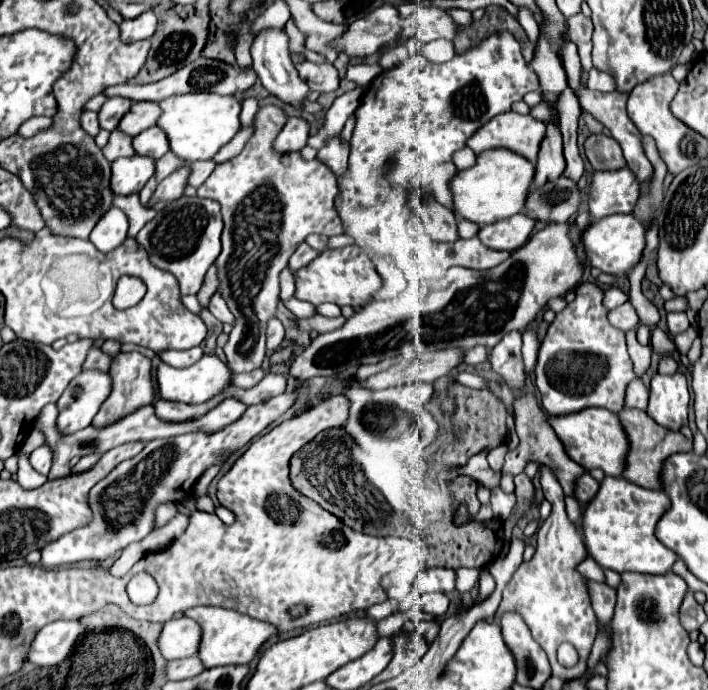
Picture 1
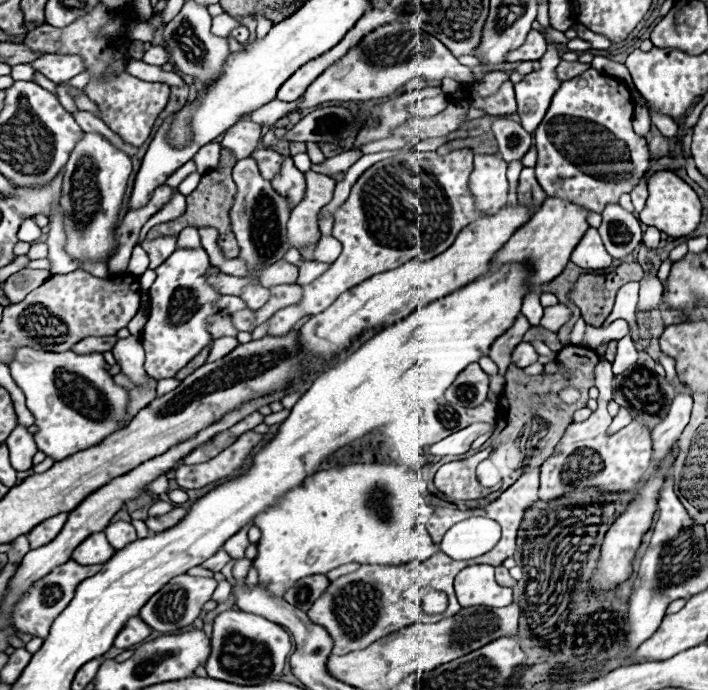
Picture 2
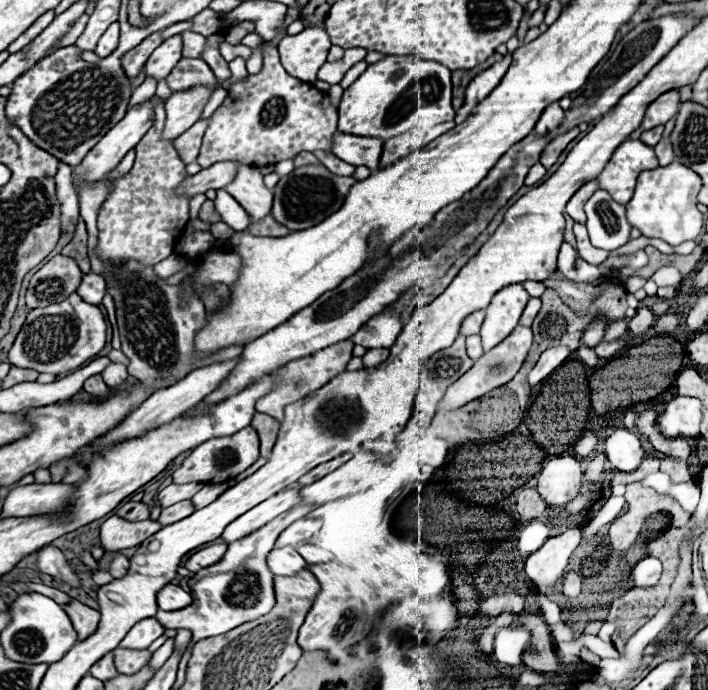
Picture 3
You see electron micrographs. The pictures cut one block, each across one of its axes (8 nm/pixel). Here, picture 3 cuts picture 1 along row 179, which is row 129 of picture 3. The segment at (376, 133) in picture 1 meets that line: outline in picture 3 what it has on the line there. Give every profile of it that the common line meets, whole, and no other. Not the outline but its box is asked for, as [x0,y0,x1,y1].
[338,56,456,138]

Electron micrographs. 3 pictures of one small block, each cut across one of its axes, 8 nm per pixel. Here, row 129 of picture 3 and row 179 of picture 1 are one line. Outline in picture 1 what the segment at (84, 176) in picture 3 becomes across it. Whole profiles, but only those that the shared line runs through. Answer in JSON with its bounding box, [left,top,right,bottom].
[112,156,156,194]

